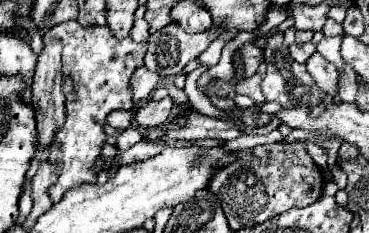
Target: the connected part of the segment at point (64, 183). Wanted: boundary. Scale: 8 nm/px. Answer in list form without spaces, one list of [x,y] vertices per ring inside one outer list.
[[[76,20],[62,22],[42,34],[44,42],[52,38],[62,42],[62,92],[66,98],[66,120],[56,132],[56,154],[64,156],[64,166],[56,186],[50,188],[52,202],[58,202],[66,190],[84,182],[96,182],[96,172],[102,168],[100,150],[106,144],[106,116],[114,110],[132,110],[128,80],[142,66],[146,42],[138,44],[132,38],[118,40],[108,26],[84,28]]]

